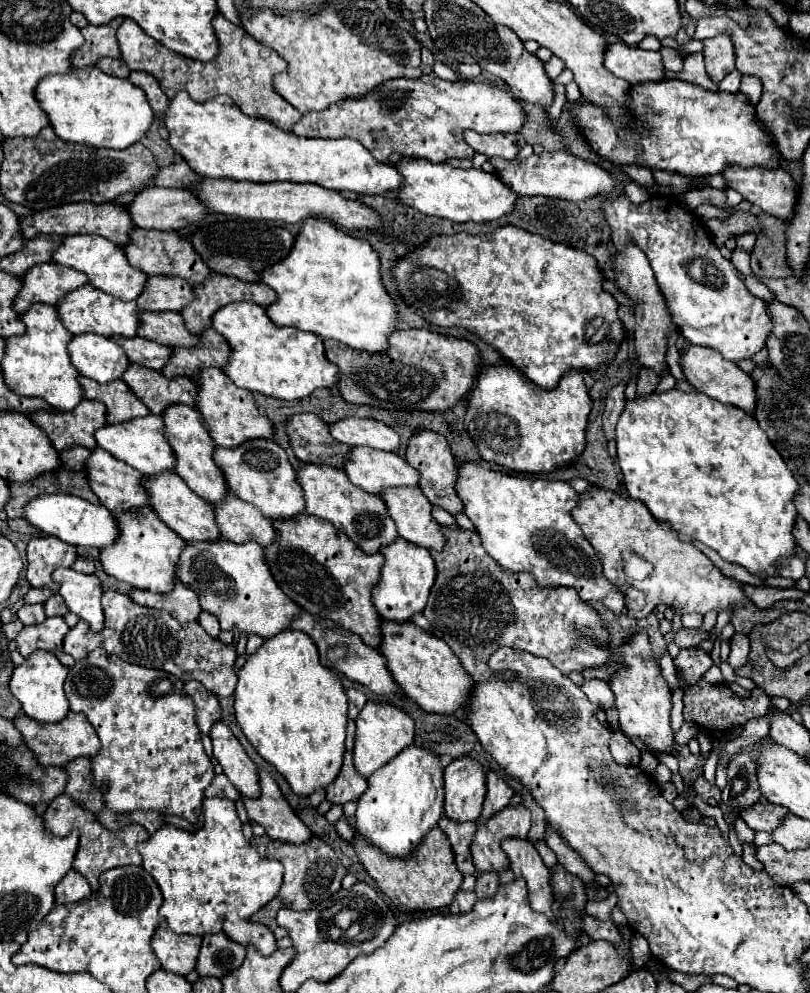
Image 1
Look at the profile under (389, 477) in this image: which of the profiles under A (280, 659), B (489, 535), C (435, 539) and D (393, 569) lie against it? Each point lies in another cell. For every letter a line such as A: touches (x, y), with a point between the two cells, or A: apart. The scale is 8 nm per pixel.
A: apart
B: apart
C: touches (398, 486)
D: apart

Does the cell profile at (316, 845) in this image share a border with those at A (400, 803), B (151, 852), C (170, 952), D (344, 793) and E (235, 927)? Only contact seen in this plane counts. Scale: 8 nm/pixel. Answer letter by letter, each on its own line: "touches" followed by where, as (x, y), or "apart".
A: apart
B: touches (282, 877)
C: apart
D: apart
E: touches (266, 926)

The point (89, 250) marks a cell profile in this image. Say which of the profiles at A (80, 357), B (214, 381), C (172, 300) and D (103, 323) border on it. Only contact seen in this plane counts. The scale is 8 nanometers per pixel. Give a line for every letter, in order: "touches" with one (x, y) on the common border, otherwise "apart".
A: apart
B: apart
C: touches (143, 288)
D: touches (110, 294)

